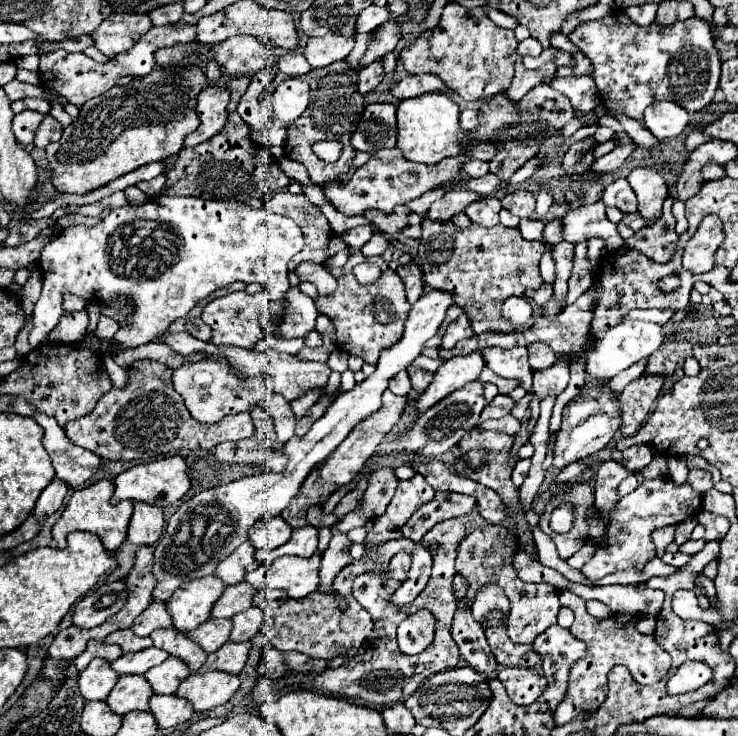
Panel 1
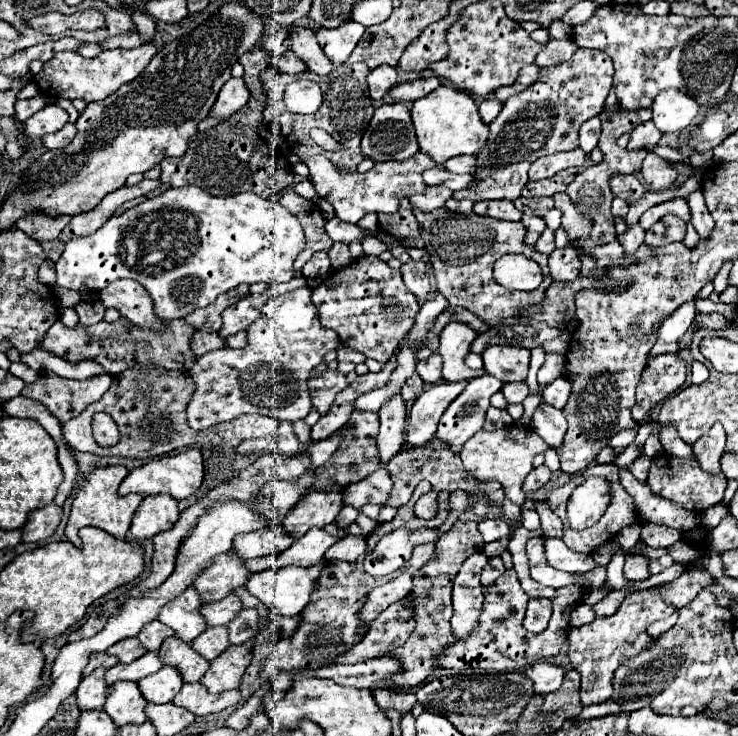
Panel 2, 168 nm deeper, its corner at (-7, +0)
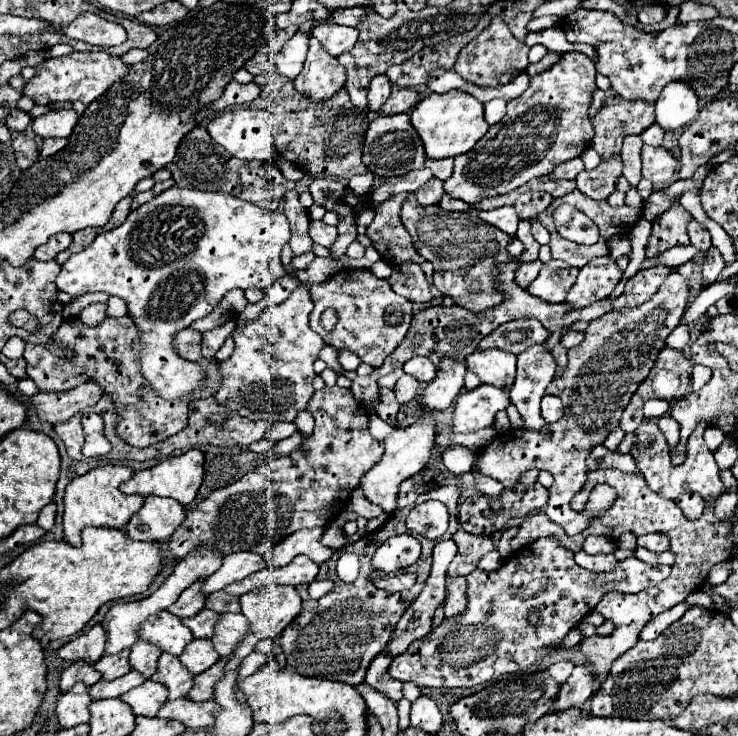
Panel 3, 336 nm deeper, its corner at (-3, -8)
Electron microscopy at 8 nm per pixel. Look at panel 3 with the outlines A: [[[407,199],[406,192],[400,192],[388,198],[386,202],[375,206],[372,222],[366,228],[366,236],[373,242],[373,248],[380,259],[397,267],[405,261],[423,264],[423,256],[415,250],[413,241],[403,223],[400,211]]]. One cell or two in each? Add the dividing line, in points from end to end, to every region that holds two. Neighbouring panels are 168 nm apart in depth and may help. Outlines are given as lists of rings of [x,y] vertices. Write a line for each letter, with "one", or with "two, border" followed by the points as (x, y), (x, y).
A: one

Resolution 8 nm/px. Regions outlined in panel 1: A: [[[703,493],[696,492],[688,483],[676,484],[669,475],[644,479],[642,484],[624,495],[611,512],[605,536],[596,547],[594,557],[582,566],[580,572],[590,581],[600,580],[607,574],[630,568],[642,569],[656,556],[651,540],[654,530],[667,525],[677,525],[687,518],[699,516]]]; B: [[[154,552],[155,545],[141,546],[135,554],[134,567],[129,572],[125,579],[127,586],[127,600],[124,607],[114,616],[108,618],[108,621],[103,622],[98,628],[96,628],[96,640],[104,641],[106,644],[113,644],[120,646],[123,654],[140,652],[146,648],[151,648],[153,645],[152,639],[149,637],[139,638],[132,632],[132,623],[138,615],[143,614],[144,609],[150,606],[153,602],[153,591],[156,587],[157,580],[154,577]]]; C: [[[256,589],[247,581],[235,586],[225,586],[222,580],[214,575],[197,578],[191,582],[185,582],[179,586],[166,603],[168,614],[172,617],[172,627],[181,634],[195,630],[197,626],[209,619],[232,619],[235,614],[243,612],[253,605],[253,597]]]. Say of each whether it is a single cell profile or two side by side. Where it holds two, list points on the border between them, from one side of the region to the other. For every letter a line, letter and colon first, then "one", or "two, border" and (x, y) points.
A: one
B: two, border (130, 628), (116, 629), (102, 640)
C: two, border (227, 587), (211, 606), (209, 618)

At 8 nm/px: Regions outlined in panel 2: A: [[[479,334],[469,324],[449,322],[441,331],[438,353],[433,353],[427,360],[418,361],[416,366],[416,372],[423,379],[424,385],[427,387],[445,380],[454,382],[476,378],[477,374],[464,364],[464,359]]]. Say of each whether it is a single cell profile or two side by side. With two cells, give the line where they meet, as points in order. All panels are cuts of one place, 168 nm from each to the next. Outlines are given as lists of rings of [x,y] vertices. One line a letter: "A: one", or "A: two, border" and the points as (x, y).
A: two, border (438, 353), (441, 358), (442, 380)

